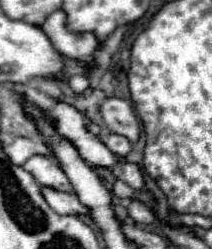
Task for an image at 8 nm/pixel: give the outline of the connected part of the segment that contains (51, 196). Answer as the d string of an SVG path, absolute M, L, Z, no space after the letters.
M41 187L41 193L45 201L51 205L51 209L61 215L87 215L87 209L79 205L79 199L75 197L75 193L61 193L51 187Z

